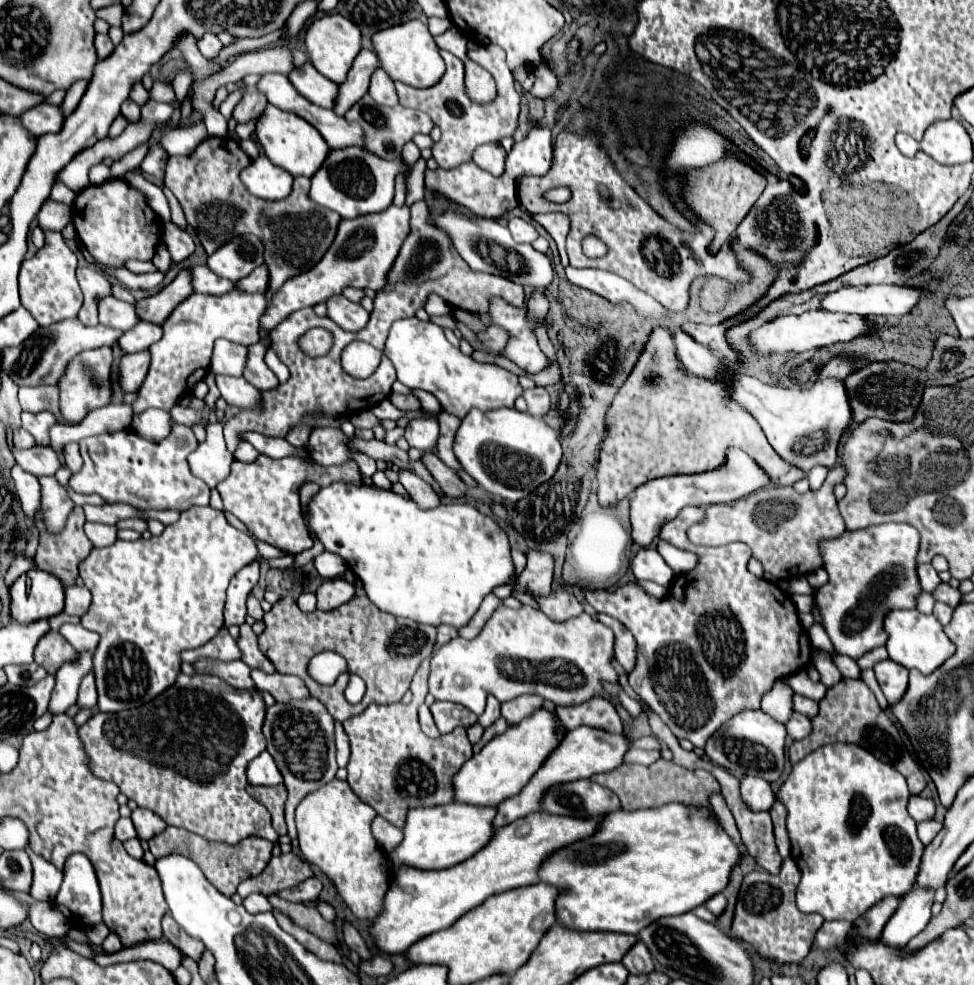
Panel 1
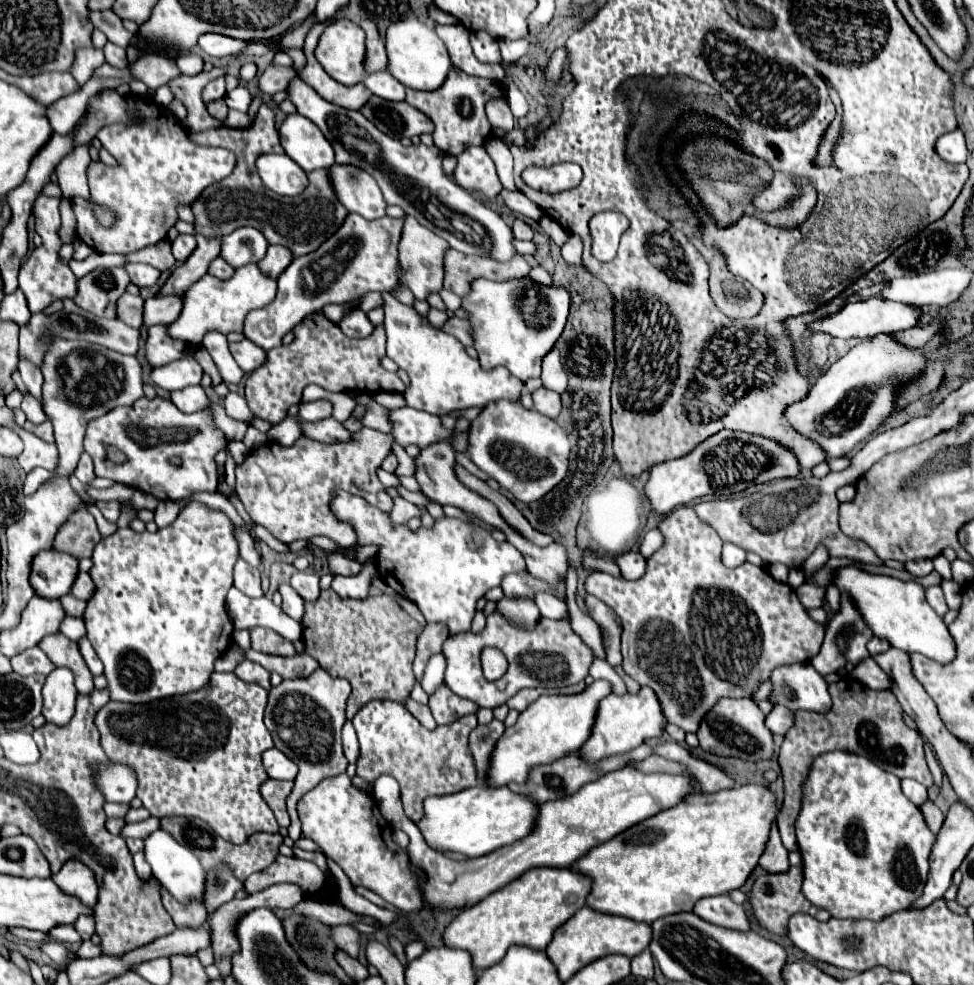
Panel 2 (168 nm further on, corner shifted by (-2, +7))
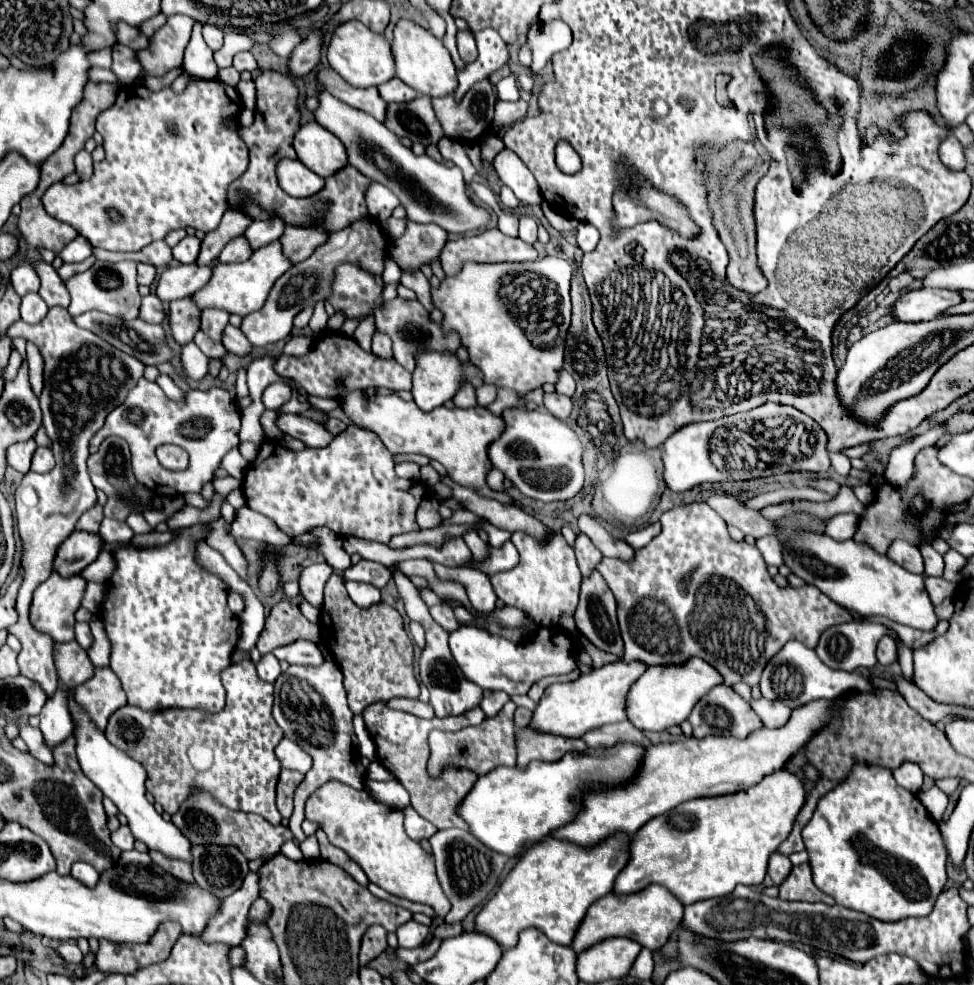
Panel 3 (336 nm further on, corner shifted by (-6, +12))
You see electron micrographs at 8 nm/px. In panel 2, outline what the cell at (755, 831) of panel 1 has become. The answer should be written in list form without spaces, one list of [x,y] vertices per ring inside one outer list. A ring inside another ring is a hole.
[[[773,821],[771,825],[771,833],[769,833],[769,841],[765,845],[765,851],[759,859],[759,865],[767,871],[767,873],[785,873],[789,869],[789,859],[787,859],[787,849],[781,843],[777,825]]]

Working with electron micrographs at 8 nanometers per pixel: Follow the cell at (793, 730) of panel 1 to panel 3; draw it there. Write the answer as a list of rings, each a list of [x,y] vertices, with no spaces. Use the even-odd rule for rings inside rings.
[[[751,700],[749,702],[751,708],[755,710],[755,714],[759,714],[761,722],[767,726],[767,728],[779,728],[783,726],[789,716],[791,716],[791,710],[785,706],[785,704],[779,704],[779,702],[771,702],[771,700]]]

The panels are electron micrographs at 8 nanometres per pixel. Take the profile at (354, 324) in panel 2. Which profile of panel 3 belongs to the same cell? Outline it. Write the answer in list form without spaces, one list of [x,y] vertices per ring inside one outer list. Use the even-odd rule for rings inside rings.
[[[375,332],[375,336],[373,336],[373,348],[371,348],[371,350],[373,350],[375,356],[379,356],[379,358],[383,358],[383,360],[393,358],[391,340],[387,340],[387,336],[381,334],[381,332]]]

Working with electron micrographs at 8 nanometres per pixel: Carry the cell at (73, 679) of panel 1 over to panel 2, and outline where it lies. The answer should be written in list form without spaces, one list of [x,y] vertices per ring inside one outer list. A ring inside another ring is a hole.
[[[67,667],[55,669],[43,687],[43,715],[49,723],[55,725],[65,725],[75,711],[75,699],[77,699],[77,689],[75,689],[75,677]]]

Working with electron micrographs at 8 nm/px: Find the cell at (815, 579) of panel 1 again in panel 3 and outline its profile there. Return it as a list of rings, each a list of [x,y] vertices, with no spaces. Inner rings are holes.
[[[899,642],[899,646],[901,646],[901,658],[899,658],[899,665],[903,676],[913,683],[913,652],[911,652],[911,648],[907,648],[903,642]]]

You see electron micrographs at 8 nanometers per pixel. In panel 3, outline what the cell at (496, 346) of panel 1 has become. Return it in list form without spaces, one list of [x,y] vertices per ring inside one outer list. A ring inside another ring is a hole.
[[[393,298],[387,300],[385,306],[381,308],[381,312],[377,312],[375,316],[375,330],[387,334],[393,342],[393,352],[395,352],[395,360],[409,372],[415,370],[415,356],[421,352],[443,352],[445,348],[459,348],[459,336],[443,336],[443,332],[439,330],[439,324],[433,324],[429,320],[427,310],[421,306],[421,302],[417,300],[403,300],[403,298]]]

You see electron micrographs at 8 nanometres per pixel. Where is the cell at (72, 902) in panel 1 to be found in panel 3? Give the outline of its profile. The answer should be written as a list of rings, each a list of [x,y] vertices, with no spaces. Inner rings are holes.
[[[75,862],[73,870],[71,870],[71,876],[77,878],[79,882],[83,882],[89,888],[93,888],[99,880],[99,872],[95,868],[91,868],[91,864],[87,864],[87,862]]]

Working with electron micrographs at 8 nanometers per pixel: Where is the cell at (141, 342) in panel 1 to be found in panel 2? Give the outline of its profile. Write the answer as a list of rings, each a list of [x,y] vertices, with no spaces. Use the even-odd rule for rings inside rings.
[[[149,297],[145,301],[145,313],[143,313],[143,327],[151,325],[171,325],[179,313],[181,313],[183,297]]]

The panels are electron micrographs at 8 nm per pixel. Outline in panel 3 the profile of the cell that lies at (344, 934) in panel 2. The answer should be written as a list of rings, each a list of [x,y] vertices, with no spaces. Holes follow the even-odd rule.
[[[371,926],[361,942],[359,962],[367,966],[373,958],[377,958],[387,948],[387,932],[381,926]]]

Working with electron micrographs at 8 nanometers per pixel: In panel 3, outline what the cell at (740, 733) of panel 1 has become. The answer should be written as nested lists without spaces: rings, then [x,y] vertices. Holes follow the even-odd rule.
[[[721,684],[715,686],[711,692],[707,692],[707,696],[703,696],[703,700],[699,700],[699,704],[695,704],[689,722],[693,726],[693,736],[695,738],[705,738],[709,734],[717,734],[717,736],[735,736],[735,738],[745,738],[749,736],[753,730],[763,728],[763,722],[759,720],[759,716],[751,710],[749,702],[745,702],[739,694],[735,694],[729,686]]]

